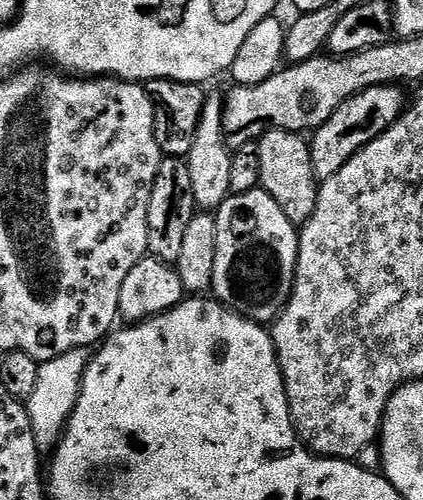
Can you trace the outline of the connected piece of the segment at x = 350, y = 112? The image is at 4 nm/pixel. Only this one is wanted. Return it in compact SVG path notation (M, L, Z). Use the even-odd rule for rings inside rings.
M399 86L365 88L365 92L349 96L349 100L345 100L345 104L341 104L341 108L337 108L337 112L333 112L329 120L325 120L325 124L314 130L309 141L313 156L313 172L320 183L337 176L337 172L341 172L341 168L345 168L349 159L357 156L357 152L361 152L365 144L377 140L377 136L384 134L403 115L405 98L403 102L401 91Z

